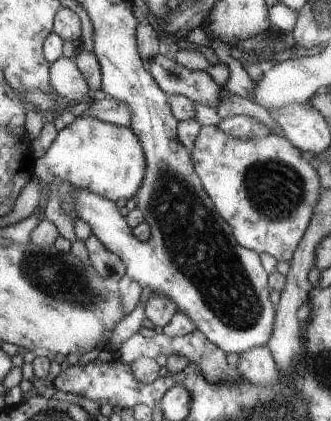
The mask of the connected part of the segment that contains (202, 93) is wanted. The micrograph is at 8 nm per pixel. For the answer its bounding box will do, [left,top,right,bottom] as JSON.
[147,55,228,109]

